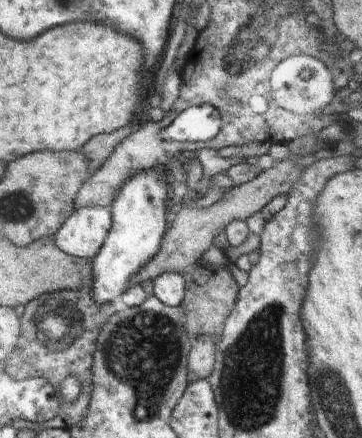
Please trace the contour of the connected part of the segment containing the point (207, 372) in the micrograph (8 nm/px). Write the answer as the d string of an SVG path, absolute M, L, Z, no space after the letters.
M198 336L193 340L188 355L187 379L189 383L195 380L207 380L213 373L216 347L214 341L205 336Z

